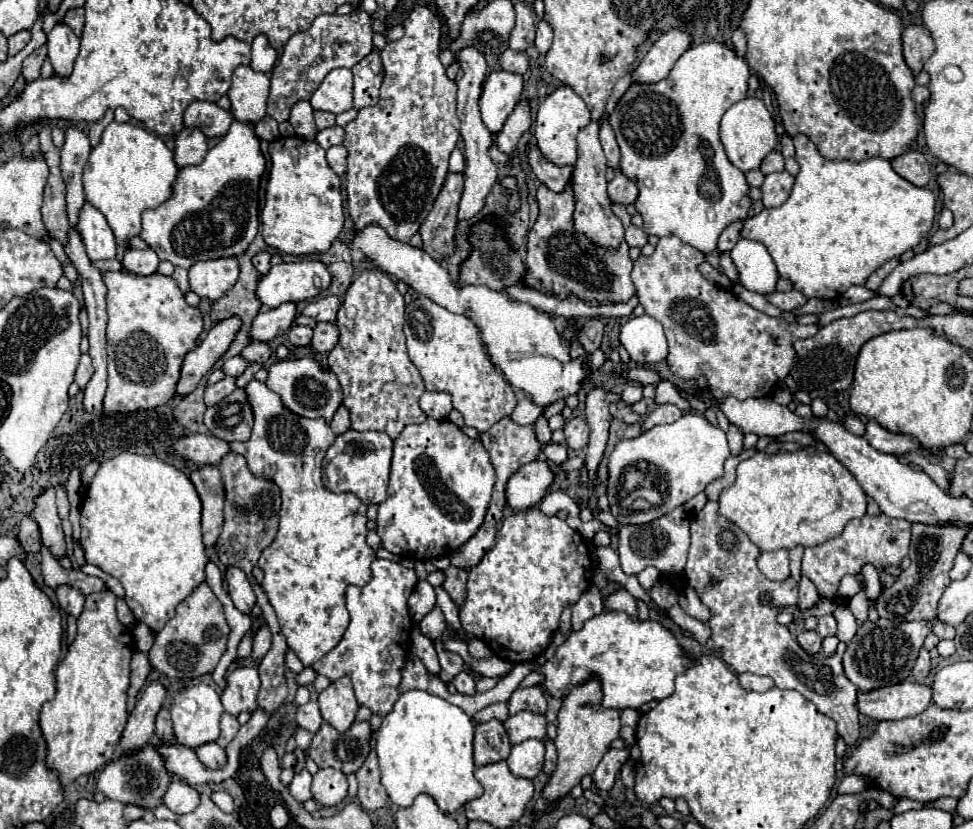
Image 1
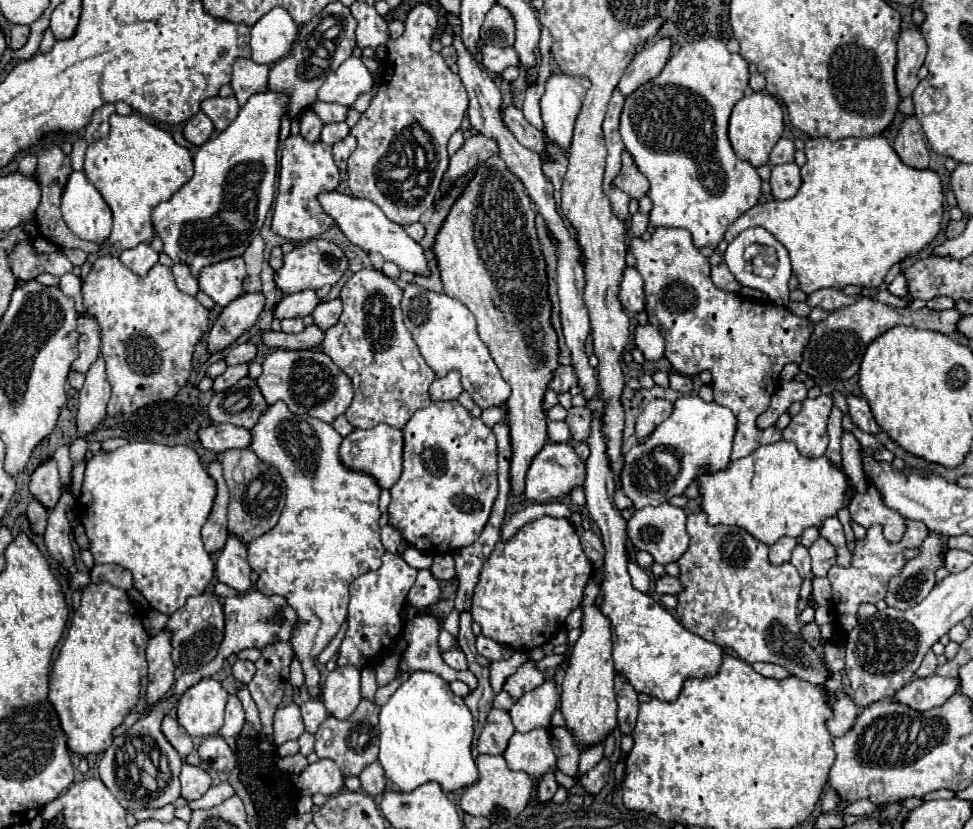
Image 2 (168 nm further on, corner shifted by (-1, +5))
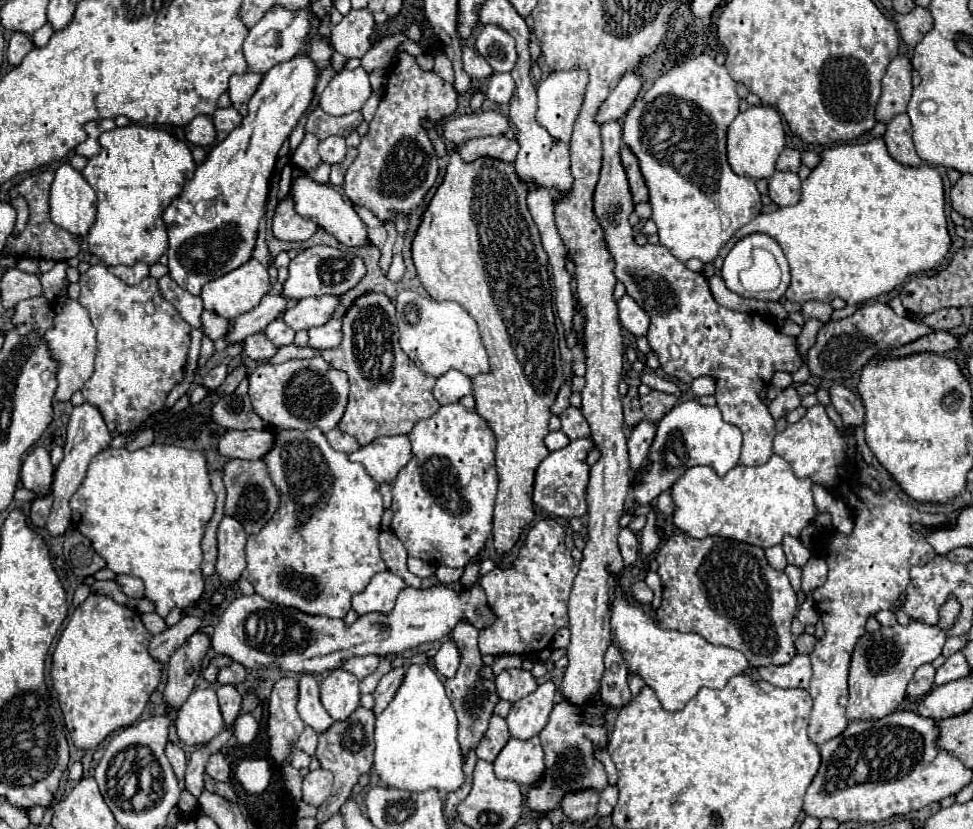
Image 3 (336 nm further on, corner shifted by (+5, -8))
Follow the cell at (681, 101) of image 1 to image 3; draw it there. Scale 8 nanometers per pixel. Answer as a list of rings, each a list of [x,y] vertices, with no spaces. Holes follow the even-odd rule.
[[[700,54],[662,74],[622,118],[622,142],[638,158],[650,192],[652,220],[658,226],[660,244],[670,248],[682,262],[690,258],[712,262],[730,236],[760,214],[762,202],[756,182],[736,176],[726,160],[726,130],[738,116],[738,100],[736,82],[730,78],[726,66],[718,66],[712,56]]]

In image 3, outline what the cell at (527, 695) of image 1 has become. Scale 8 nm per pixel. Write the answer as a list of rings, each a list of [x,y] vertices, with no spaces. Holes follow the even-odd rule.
[[[522,668],[518,670],[504,670],[496,676],[496,694],[500,700],[510,704],[522,700],[524,696],[532,694],[538,688],[534,676]]]

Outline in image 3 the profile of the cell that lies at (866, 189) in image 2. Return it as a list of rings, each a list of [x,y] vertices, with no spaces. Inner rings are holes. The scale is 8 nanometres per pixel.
[[[882,138],[870,140],[866,144],[840,144],[826,148],[820,154],[818,166],[812,168],[810,176],[802,182],[800,202],[778,208],[772,214],[756,216],[722,246],[720,256],[724,258],[740,238],[752,232],[768,234],[780,244],[792,274],[786,298],[800,304],[808,300],[832,302],[834,298],[842,298],[846,304],[868,302],[894,290],[908,276],[936,268],[950,248],[944,216],[944,186],[940,174],[928,164],[918,168],[898,164],[890,158]]]

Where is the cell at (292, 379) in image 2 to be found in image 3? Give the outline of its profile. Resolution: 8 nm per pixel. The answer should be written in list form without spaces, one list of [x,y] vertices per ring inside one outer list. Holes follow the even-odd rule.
[[[324,358],[288,360],[284,364],[262,362],[250,374],[248,396],[254,412],[264,420],[266,428],[320,428],[324,434],[338,426],[348,402],[348,378],[344,372],[332,368]]]

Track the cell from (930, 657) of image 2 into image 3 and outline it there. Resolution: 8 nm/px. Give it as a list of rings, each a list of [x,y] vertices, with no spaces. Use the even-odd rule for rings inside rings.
[[[932,664],[920,666],[920,668],[914,672],[914,676],[912,676],[910,684],[908,684],[908,696],[910,696],[910,698],[920,698],[920,696],[924,696],[928,690],[932,690],[932,686],[934,686],[934,674],[936,674],[936,670],[932,668]]]

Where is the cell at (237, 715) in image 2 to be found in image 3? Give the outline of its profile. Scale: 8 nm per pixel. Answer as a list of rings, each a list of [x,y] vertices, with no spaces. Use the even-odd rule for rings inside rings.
[[[228,684],[228,686],[218,688],[218,702],[220,702],[220,712],[222,712],[226,728],[232,728],[242,708],[242,696],[238,694],[234,686]]]

